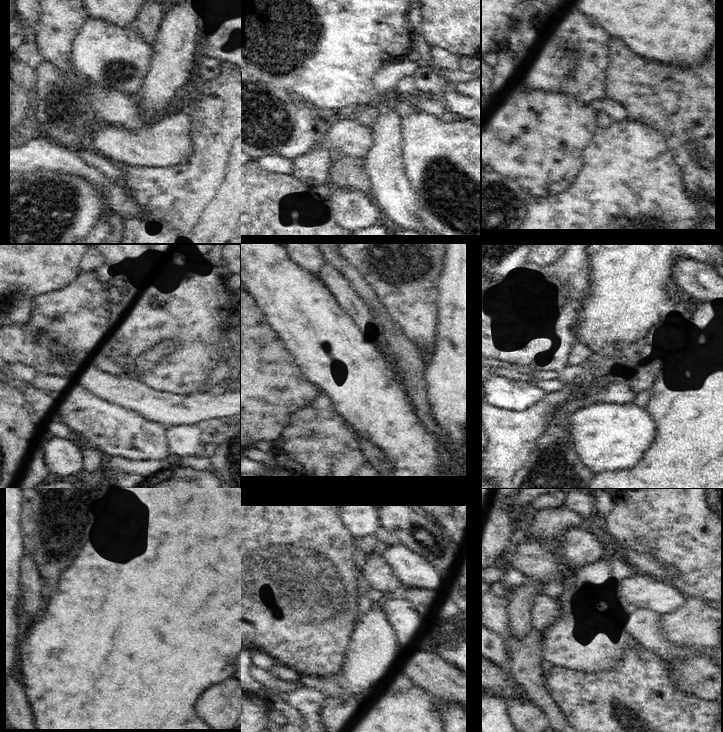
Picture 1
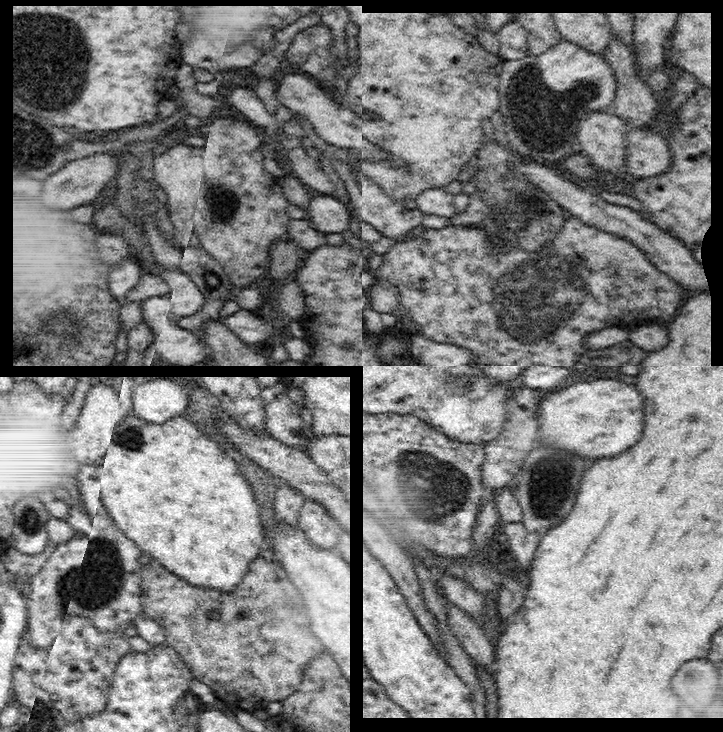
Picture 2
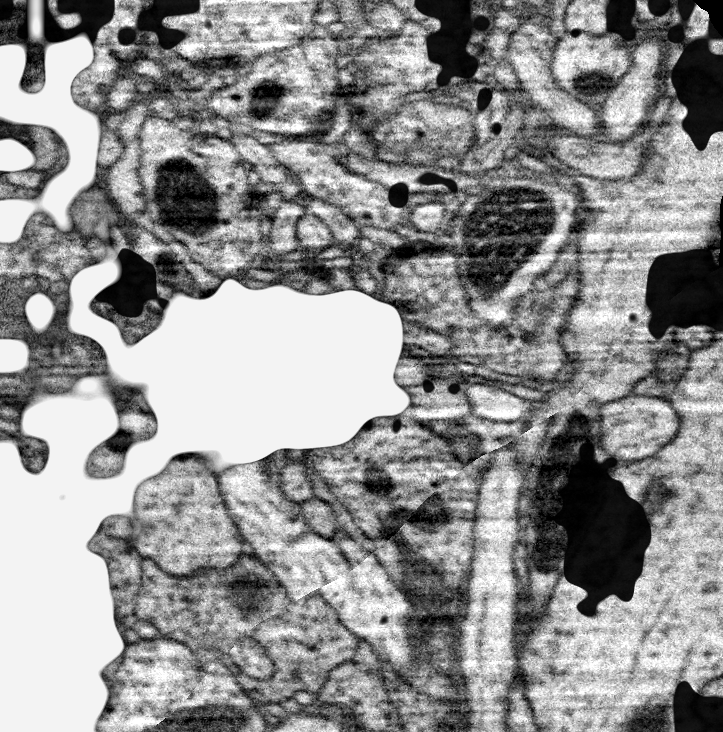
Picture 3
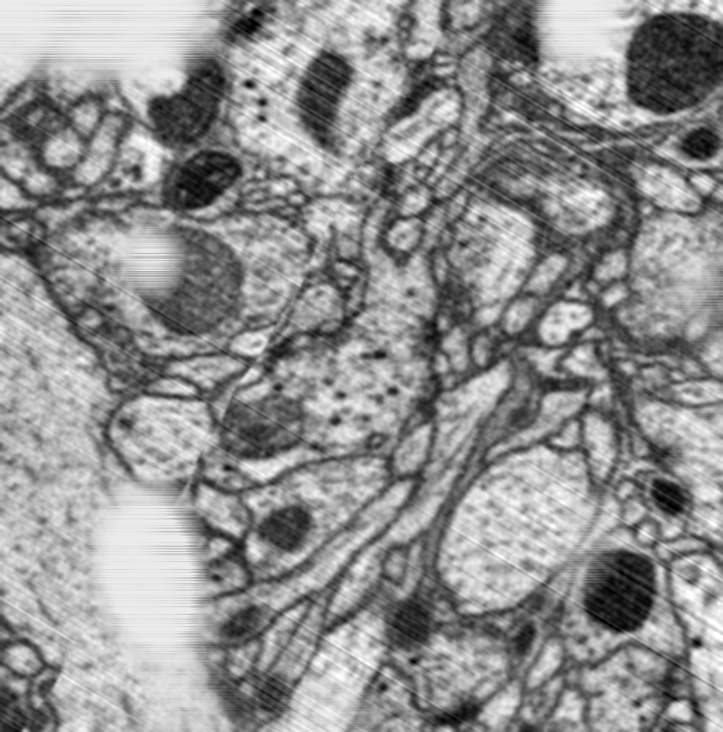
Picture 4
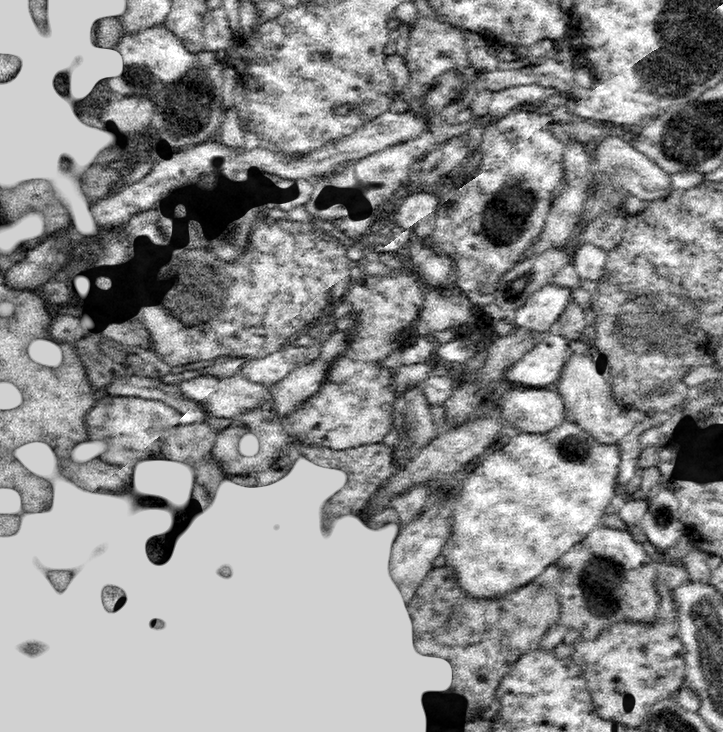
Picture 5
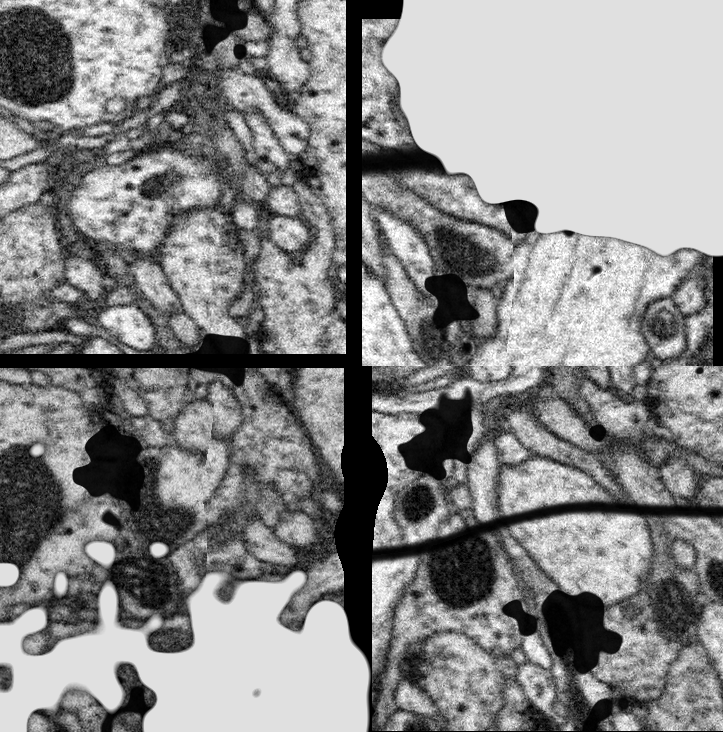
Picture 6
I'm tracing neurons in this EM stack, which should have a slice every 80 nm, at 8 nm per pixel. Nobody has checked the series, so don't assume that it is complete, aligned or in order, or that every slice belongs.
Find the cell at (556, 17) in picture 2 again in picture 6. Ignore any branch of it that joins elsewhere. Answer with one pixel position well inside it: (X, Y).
(202, 427)

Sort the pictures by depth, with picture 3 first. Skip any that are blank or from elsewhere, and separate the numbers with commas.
3, 1, 5, 2, 4, 6

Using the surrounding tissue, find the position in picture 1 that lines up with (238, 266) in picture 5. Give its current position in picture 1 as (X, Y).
(487, 271)

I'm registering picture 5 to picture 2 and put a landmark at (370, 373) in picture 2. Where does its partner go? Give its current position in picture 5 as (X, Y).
(343, 411)

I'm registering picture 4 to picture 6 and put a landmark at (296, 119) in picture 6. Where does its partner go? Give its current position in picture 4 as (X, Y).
(400, 126)

